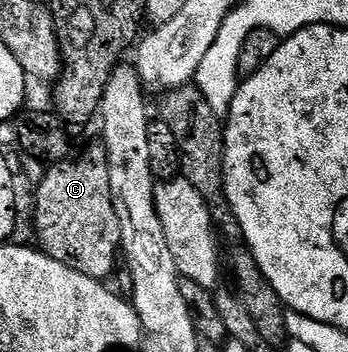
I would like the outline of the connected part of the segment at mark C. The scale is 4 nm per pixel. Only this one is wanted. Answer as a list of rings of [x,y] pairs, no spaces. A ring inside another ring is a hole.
[[[91,146],[79,159],[57,162],[35,190],[38,249],[90,278],[107,280],[121,250],[121,224],[109,186],[107,147]],[[76,161],[76,162],[75,162]]]

